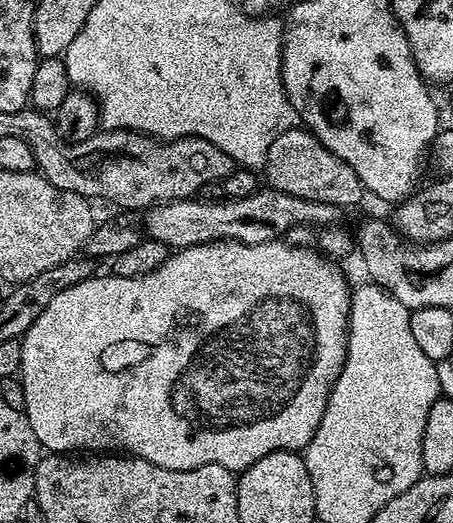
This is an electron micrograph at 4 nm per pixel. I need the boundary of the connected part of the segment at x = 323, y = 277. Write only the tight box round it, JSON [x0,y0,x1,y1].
[21,241,351,473]

